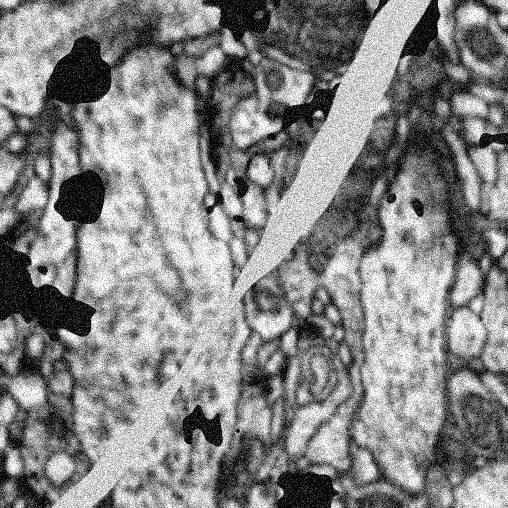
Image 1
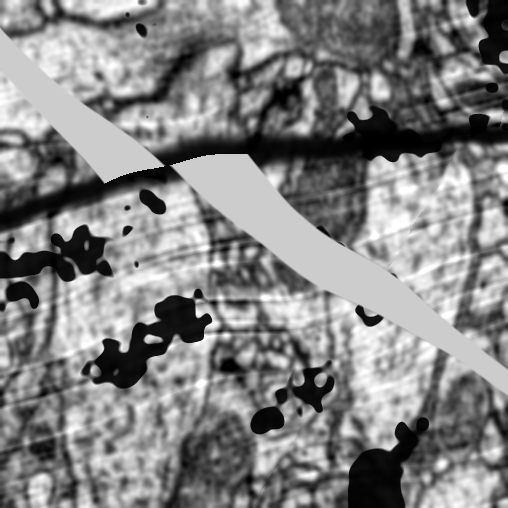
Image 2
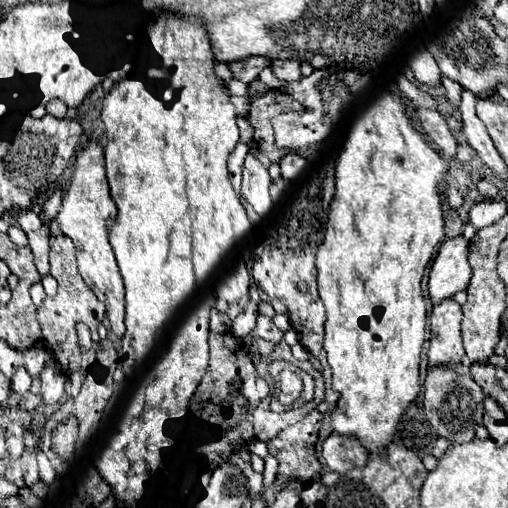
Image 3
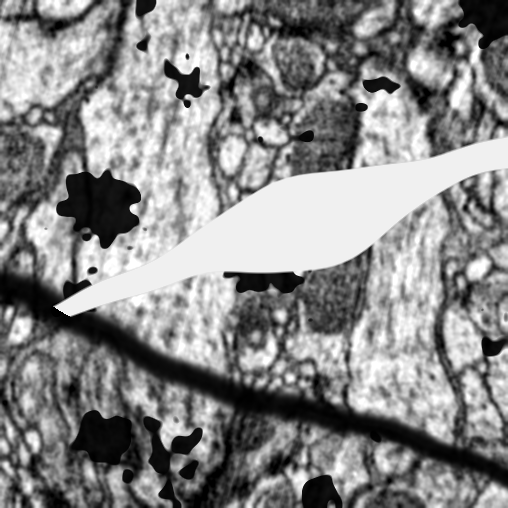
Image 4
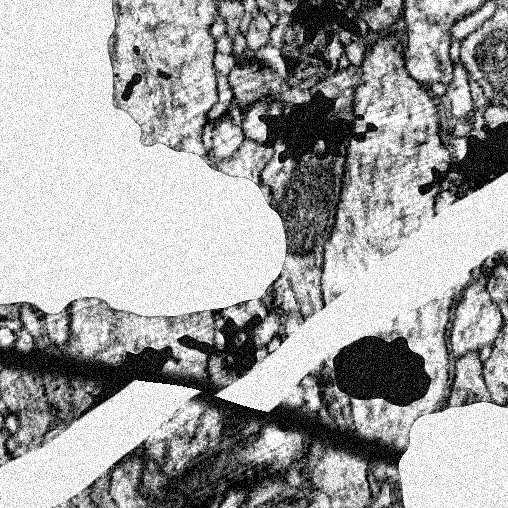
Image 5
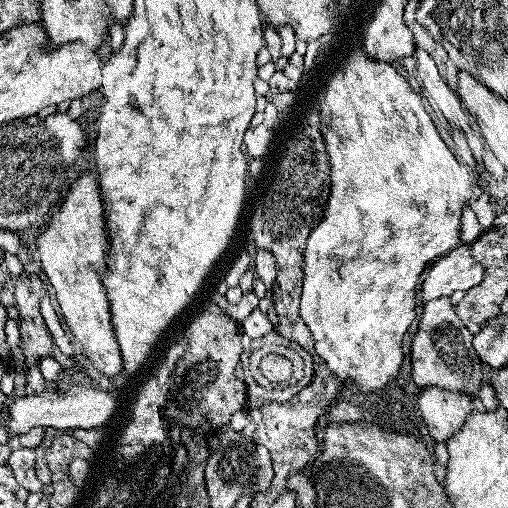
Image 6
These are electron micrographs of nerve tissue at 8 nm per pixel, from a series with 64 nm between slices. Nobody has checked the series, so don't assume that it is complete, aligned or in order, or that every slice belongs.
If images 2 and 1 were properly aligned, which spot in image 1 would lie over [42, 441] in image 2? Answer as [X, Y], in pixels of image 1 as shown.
[56, 424]

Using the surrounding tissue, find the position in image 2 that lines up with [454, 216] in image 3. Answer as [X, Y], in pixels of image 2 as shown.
[484, 172]

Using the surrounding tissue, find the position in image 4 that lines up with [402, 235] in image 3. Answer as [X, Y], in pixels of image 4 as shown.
[414, 302]

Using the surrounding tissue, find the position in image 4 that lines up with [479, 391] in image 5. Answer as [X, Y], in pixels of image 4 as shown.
[492, 412]

